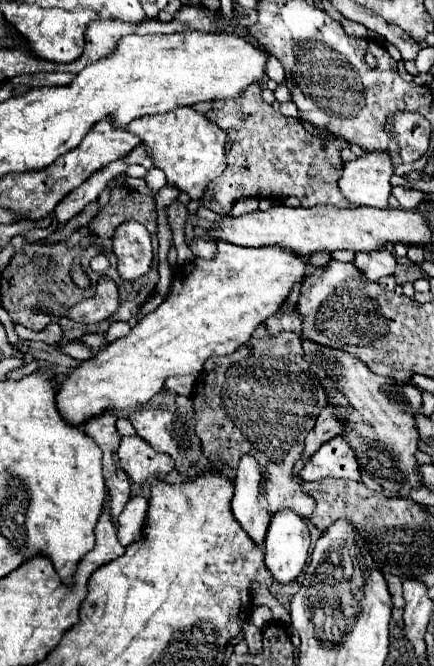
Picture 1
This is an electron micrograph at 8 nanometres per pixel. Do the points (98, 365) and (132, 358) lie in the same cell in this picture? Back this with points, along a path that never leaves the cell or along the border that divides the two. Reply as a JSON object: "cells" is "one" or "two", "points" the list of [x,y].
{"cells":"one","points":[[103,365]]}

